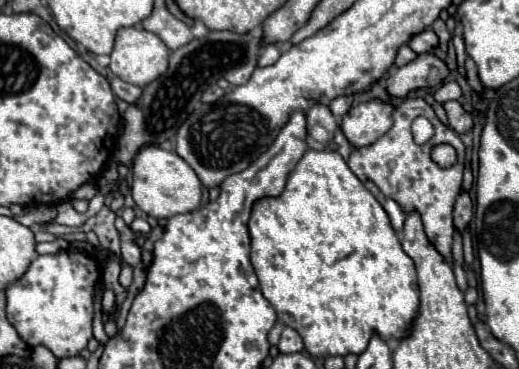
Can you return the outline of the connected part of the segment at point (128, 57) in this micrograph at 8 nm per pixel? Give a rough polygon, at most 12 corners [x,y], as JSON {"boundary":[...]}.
{"boundary":[[136,27],[116,33],[110,71],[144,87],[168,65],[158,35]]}

